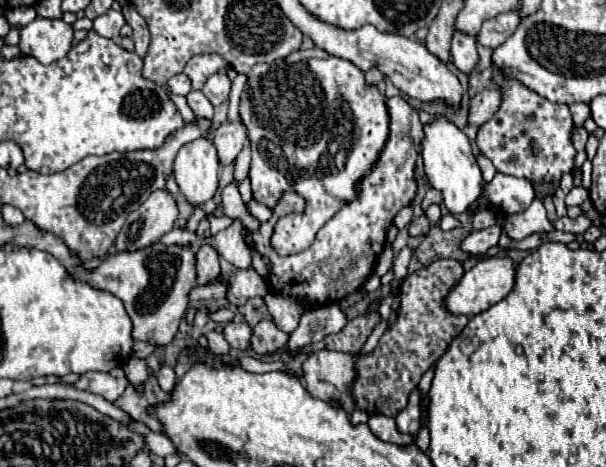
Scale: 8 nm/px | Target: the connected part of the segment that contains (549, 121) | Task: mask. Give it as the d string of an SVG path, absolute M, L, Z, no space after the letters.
M497 72L495 80L501 84L503 104L499 112L477 132L475 142L481 154L487 156L501 174L533 182L559 180L563 172L571 172L575 148L571 144L573 120L569 106L543 100L539 94L523 88L517 80L503 76L503 72Z

